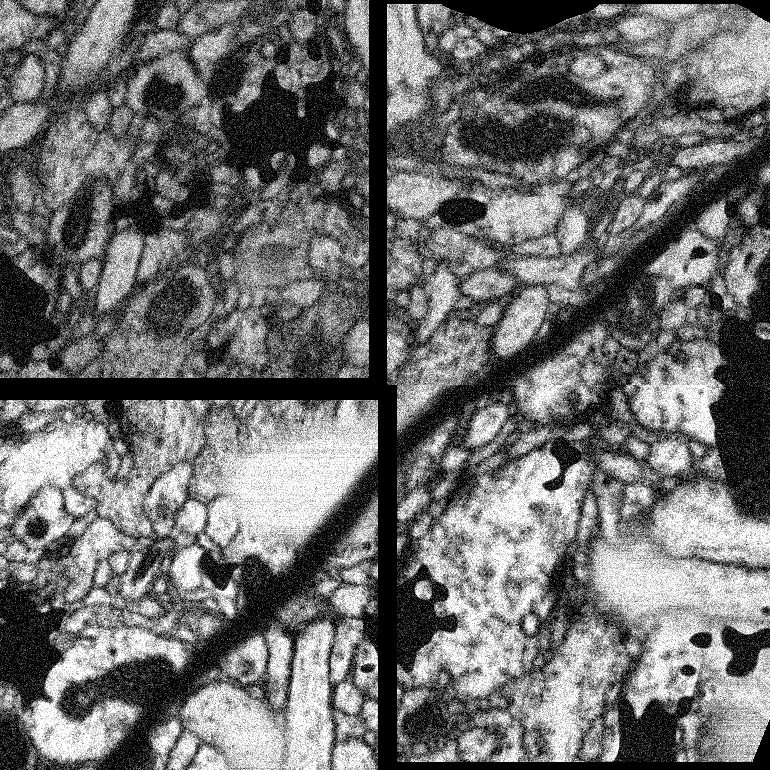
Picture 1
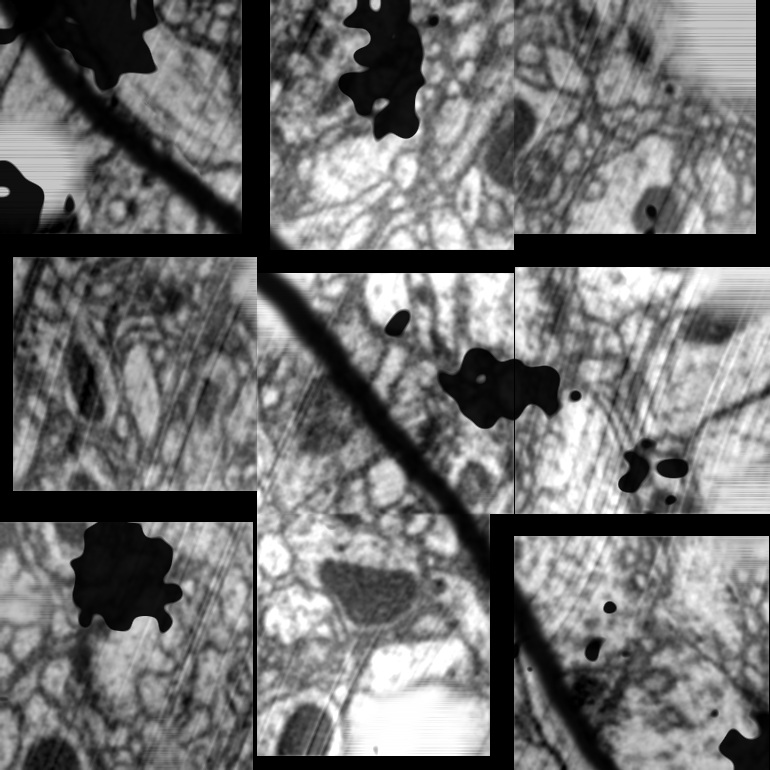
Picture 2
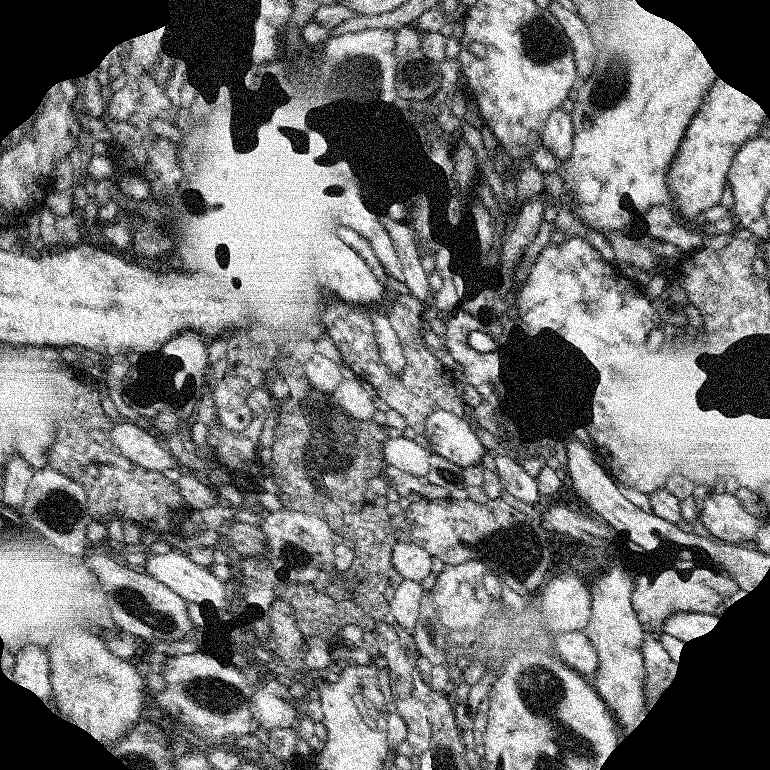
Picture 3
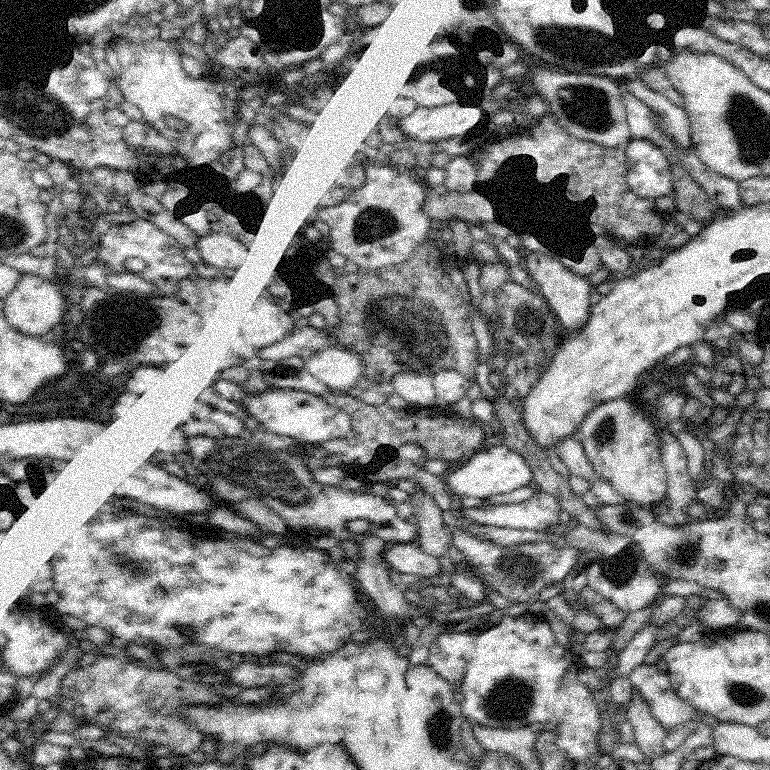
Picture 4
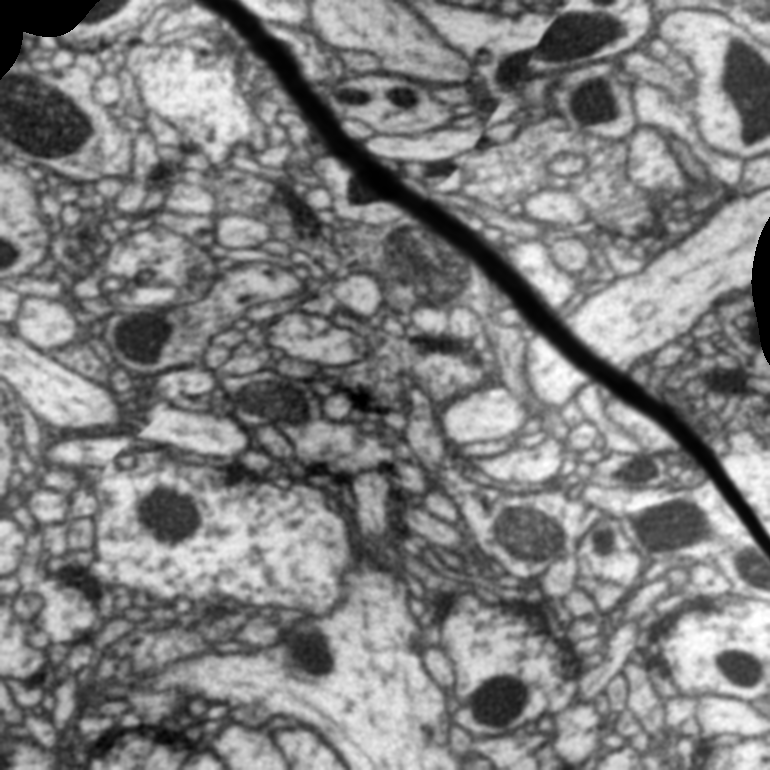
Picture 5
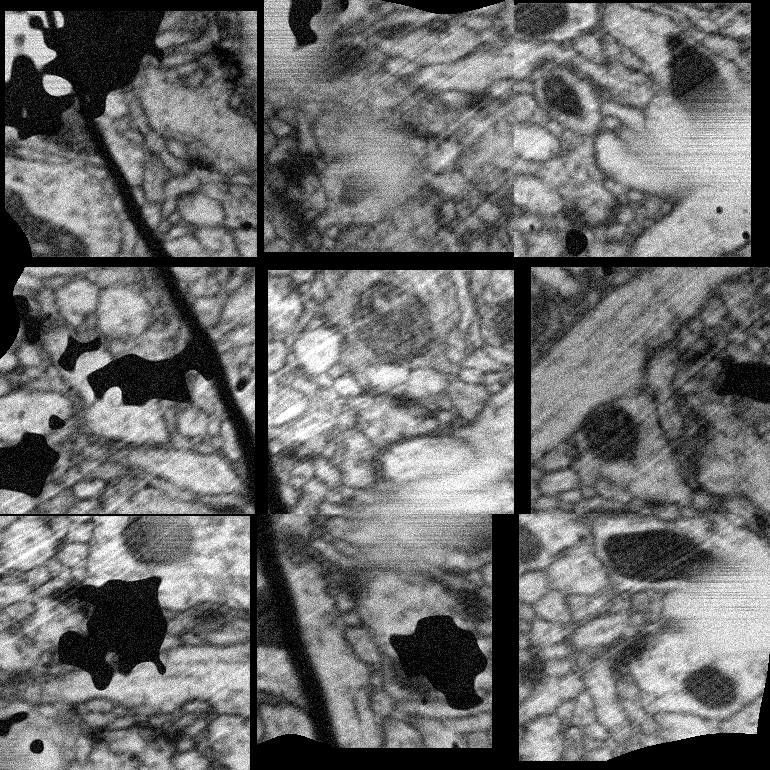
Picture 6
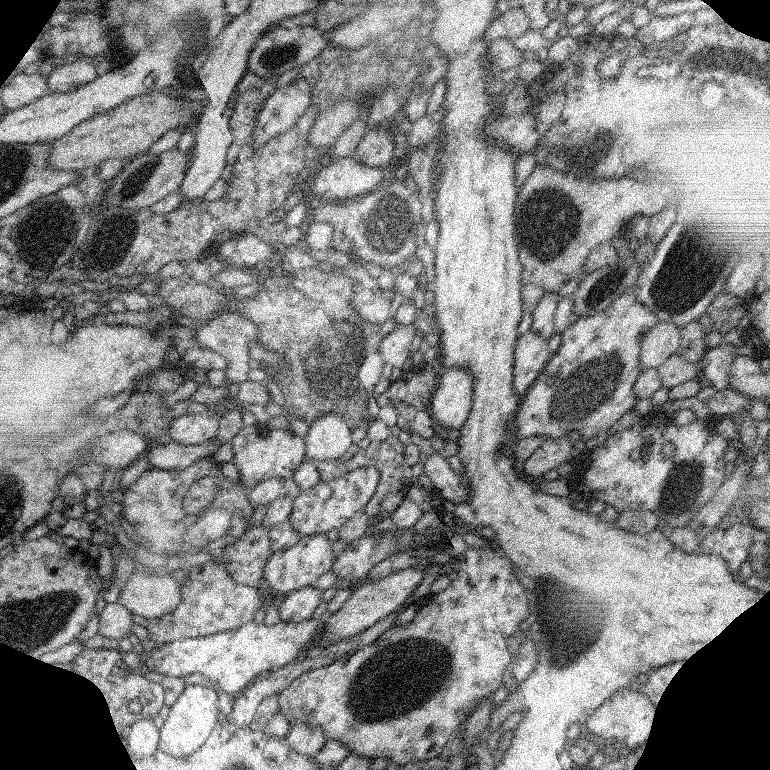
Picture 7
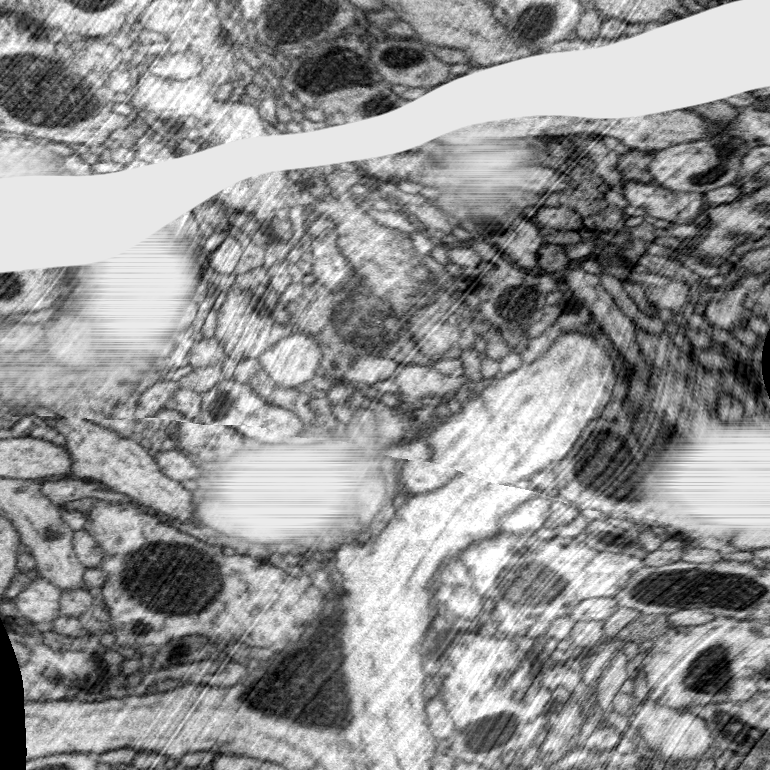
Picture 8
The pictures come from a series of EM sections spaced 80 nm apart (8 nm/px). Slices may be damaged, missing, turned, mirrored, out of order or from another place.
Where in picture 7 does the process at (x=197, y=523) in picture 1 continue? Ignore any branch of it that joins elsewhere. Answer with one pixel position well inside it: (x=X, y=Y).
(x=118, y=449)

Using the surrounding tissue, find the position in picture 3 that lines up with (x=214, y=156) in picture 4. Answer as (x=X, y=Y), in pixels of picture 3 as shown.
(x=361, y=663)

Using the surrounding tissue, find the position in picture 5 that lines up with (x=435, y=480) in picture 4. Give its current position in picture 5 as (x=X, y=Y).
(x=435, y=418)

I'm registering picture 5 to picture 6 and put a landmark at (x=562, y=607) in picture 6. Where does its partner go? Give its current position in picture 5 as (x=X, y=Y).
(x=592, y=596)

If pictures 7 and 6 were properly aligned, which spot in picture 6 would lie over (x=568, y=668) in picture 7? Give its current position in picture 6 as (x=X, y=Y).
(x=245, y=668)

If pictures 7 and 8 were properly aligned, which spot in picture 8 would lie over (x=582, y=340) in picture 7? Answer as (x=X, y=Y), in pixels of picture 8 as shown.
(x=569, y=551)

